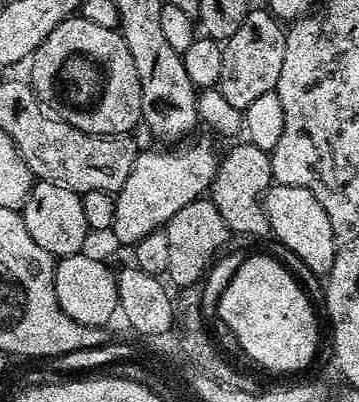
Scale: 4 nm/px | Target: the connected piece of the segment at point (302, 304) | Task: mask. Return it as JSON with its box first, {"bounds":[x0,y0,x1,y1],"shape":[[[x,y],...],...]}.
{"bounds":[218,256,318,372],"shape":[[[250,256],[234,272],[218,300],[218,316],[234,335],[236,343],[250,360],[274,372],[298,372],[310,364],[318,348],[318,320],[306,292],[294,281],[294,276],[278,260],[270,256]]]}

